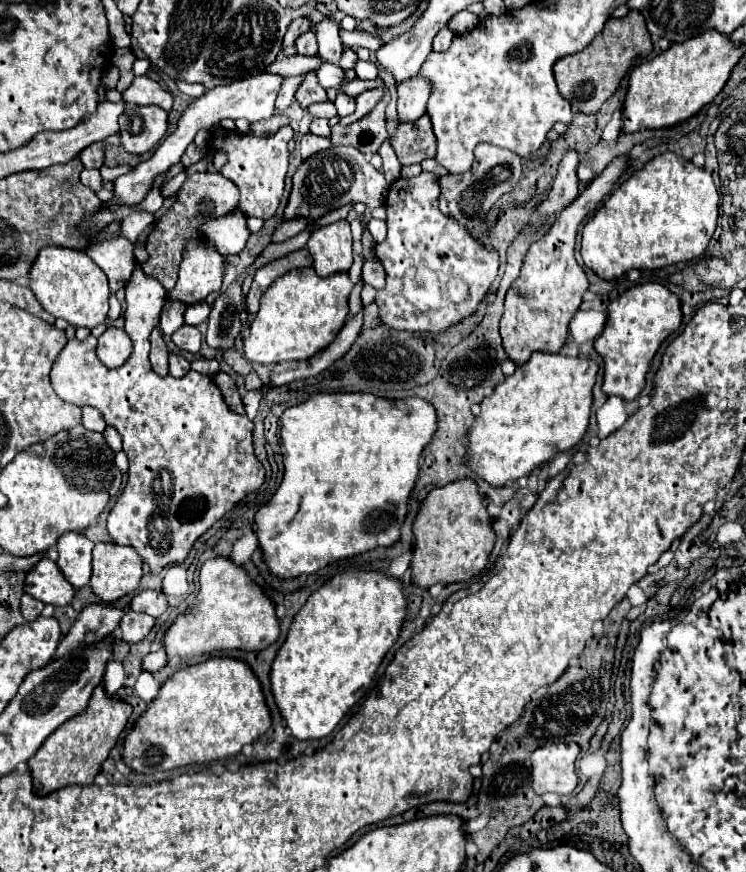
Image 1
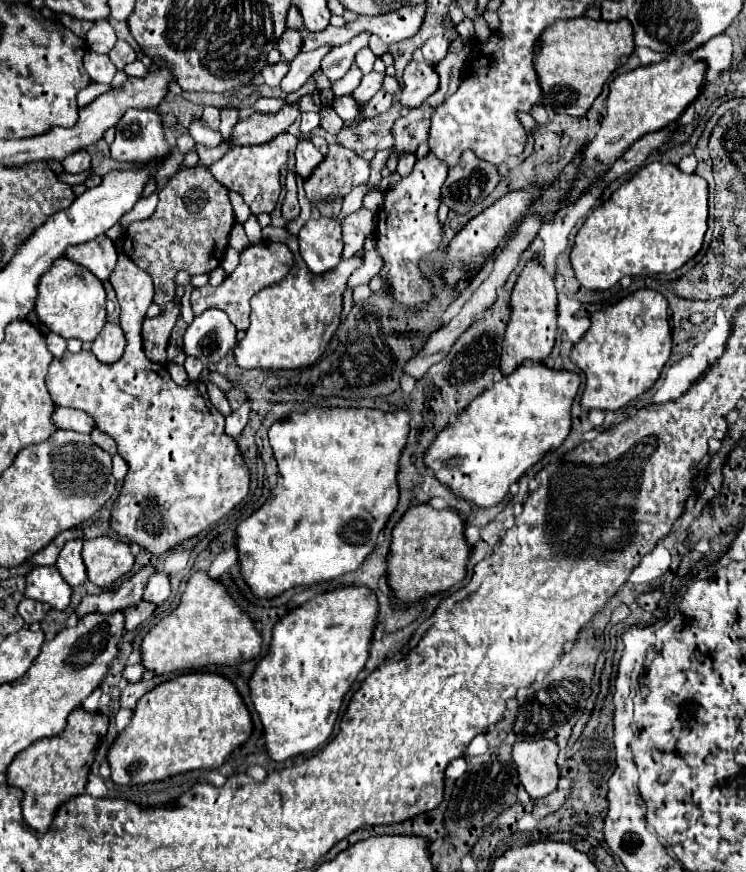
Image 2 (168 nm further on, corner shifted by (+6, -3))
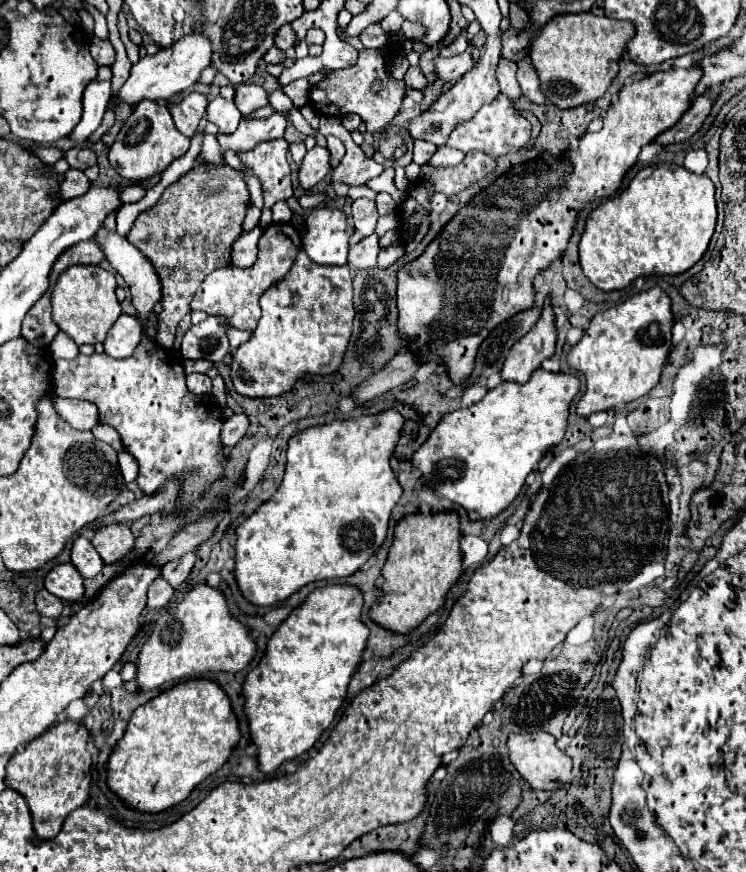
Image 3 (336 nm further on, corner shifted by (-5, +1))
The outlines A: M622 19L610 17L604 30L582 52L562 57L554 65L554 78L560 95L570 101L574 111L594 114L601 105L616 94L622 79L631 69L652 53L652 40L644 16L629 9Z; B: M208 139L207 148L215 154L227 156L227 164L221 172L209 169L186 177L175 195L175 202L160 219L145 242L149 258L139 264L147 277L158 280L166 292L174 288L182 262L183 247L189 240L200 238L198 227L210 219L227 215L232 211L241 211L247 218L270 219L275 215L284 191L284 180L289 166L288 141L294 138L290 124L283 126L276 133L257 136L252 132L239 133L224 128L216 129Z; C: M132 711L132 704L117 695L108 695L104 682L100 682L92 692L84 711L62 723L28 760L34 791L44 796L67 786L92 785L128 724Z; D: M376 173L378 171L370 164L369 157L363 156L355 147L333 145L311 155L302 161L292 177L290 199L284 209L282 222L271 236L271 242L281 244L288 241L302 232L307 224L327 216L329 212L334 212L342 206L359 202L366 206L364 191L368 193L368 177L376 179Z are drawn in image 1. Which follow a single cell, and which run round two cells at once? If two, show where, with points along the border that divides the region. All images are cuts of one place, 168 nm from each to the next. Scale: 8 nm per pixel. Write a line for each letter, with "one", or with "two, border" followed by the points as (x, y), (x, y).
A: one
B: two, border (220, 174), (226, 176), (238, 189), (237, 209)
C: one
D: two, border (282, 221), (303, 217), (309, 222)

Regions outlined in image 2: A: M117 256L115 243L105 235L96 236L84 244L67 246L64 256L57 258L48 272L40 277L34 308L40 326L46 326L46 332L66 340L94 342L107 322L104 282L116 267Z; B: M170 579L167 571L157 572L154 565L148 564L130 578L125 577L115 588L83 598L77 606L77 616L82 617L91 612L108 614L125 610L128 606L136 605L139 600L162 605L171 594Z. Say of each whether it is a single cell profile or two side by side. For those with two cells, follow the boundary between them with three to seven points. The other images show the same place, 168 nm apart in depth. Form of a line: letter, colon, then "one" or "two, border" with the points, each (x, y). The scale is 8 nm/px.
A: two, border (63, 256), (77, 264), (83, 265), (103, 282)
B: two, border (156, 572), (146, 582), (142, 592), (143, 599)

